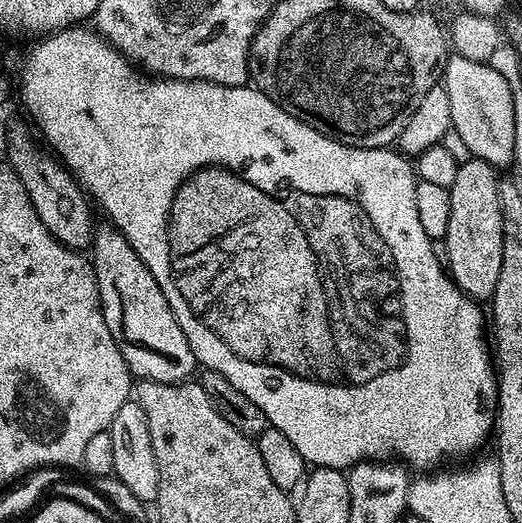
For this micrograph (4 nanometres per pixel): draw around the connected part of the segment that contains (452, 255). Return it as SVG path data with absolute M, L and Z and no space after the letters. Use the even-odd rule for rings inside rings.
M472 158L458 163L455 182L449 188L451 222L447 222L443 256L457 288L478 302L492 297L495 282L499 282L499 266L503 266L503 217L499 214L498 179L498 169L488 160Z

